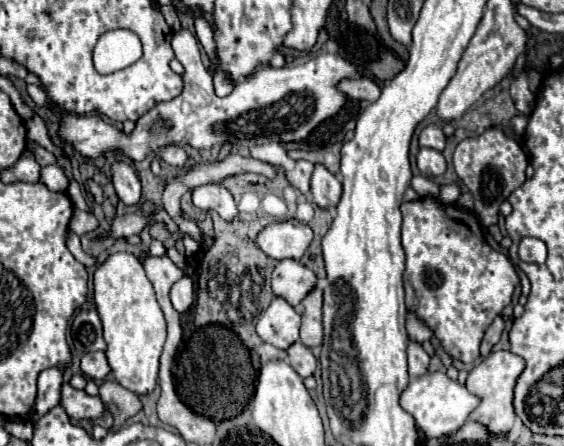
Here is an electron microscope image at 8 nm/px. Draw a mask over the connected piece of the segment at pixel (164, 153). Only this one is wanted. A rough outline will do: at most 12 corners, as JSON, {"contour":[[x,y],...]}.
{"contour":[[180,146],[158,148],[156,154],[172,166],[184,166],[188,158]]}

